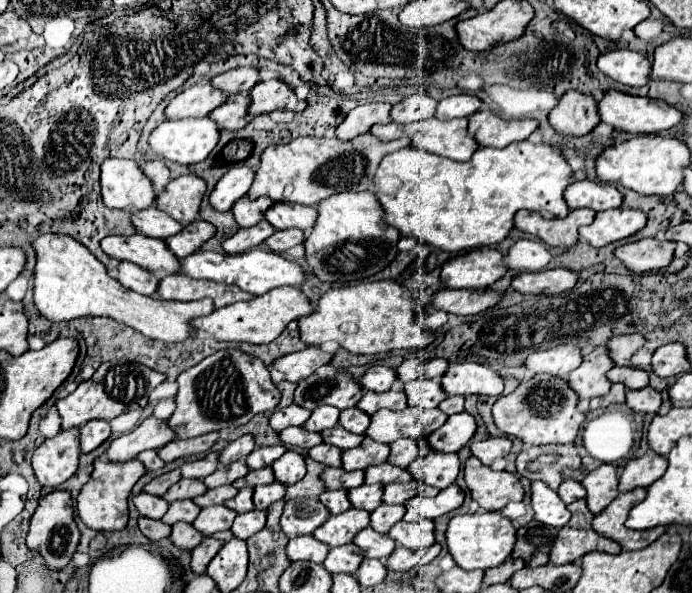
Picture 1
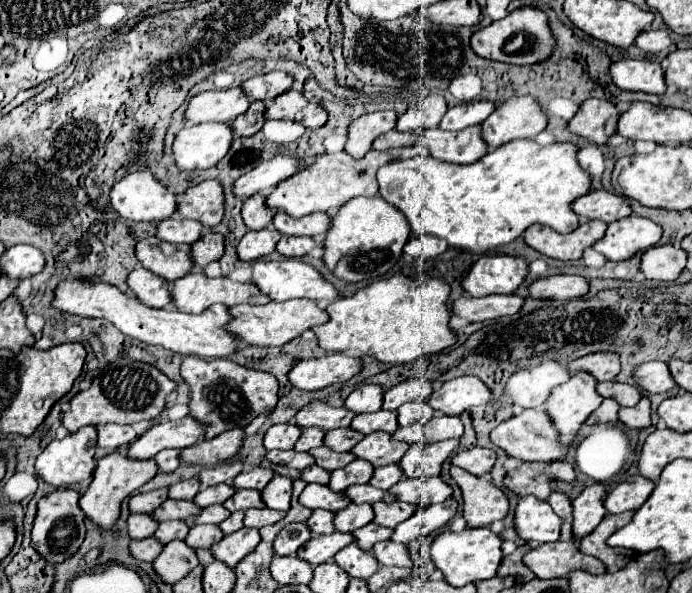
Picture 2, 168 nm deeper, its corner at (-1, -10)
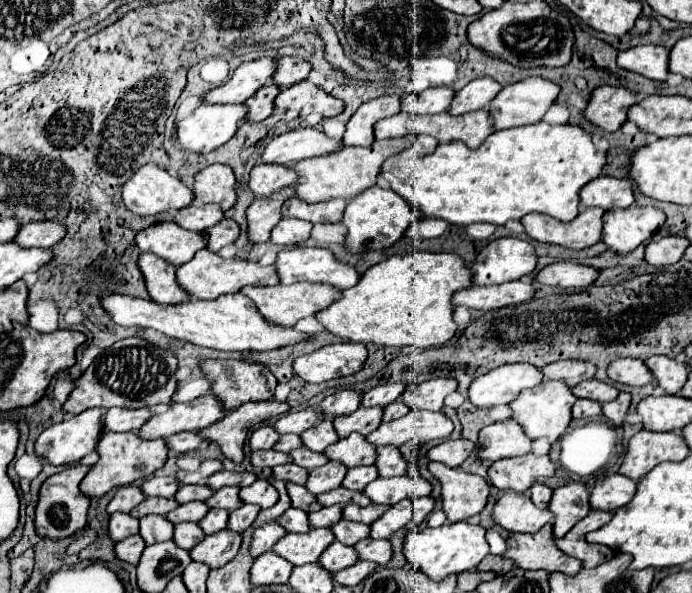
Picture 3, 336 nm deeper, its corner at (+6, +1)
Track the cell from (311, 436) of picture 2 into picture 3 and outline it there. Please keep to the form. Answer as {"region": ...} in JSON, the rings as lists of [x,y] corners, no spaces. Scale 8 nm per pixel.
{"region":[[[292,433],[290,435],[282,435],[276,441],[276,445],[274,445],[274,449],[276,451],[282,451],[282,453],[290,453],[296,447],[302,447],[302,443],[300,443],[300,437],[298,435],[292,435]]]}

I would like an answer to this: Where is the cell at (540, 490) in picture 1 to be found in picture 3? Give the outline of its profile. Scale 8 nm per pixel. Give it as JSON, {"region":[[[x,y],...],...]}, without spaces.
{"region":[[[504,491],[500,499],[496,499],[492,519],[510,533],[536,533],[552,519],[552,513],[548,509],[534,507],[528,495]]]}

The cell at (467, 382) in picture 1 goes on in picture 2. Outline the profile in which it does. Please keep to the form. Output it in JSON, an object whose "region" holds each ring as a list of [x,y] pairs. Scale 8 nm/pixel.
{"region":[[[459,376],[455,380],[447,380],[429,396],[429,406],[447,416],[459,416],[461,410],[469,410],[473,406],[491,404],[495,394],[475,376]]]}

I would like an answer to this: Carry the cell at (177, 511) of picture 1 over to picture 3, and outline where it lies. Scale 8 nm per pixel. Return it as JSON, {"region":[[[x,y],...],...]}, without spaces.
{"region":[[[148,515],[144,519],[140,519],[140,537],[144,539],[146,545],[154,545],[158,541],[168,541],[172,539],[174,533],[174,525],[162,517],[162,515]]]}

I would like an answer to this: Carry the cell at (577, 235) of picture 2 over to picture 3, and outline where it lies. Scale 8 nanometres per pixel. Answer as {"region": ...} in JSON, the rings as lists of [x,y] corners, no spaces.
{"region":[[[586,207],[570,223],[560,223],[548,215],[530,213],[520,219],[526,233],[534,241],[556,243],[568,249],[586,249],[600,241],[602,237],[602,215],[600,207]]]}

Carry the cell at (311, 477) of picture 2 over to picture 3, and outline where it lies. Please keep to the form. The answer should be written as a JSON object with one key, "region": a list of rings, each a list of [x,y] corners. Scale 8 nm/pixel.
{"region":[[[288,463],[288,465],[280,465],[280,467],[274,467],[272,469],[272,475],[274,475],[274,479],[278,479],[278,481],[292,481],[292,483],[296,483],[296,485],[302,485],[302,483],[306,483],[306,469],[300,469],[298,465],[294,465],[294,463]]]}

